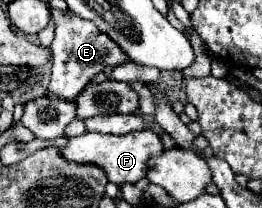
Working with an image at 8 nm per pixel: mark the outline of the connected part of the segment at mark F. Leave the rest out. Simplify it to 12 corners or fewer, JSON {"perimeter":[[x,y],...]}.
{"perimeter":[[152,130],[70,138],[62,156],[134,184],[164,152]]}

